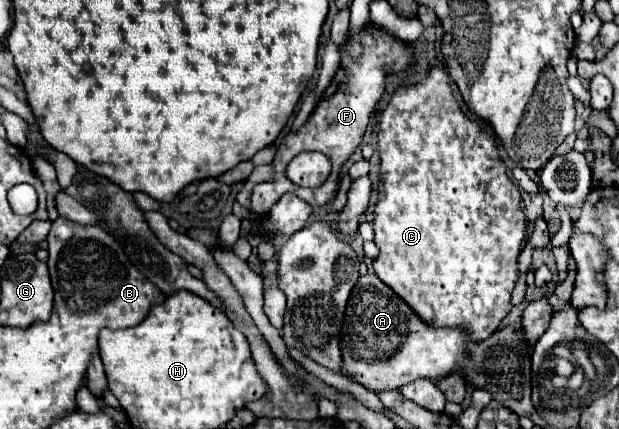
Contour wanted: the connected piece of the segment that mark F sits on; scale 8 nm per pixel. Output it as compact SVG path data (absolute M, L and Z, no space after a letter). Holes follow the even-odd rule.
M367 25L361 31L359 39L363 43L363 57L357 61L351 61L345 55L345 51L341 51L341 67L335 73L331 85L325 89L315 111L309 115L307 123L297 133L289 133L285 137L285 141L277 148L273 160L277 179L273 183L259 183L253 187L253 193L251 193L251 211L253 213L257 213L257 215L269 213L273 203L277 203L279 197L287 191L297 193L309 205L323 205L335 195L335 191L339 187L339 183L337 183L339 169L351 157L351 153L357 149L357 145L361 143L363 133L369 123L369 117L385 91L383 75L391 73L391 71L401 71L413 61L413 49L409 49L401 39L393 37L391 33L387 33L383 29L373 29L373 25ZM291 151L319 151L319 153L323 153L331 161L331 173L329 173L327 181L319 187L303 189L303 187L295 185L291 179L287 179L285 169L287 169L289 161L293 159L293 155L289 155Z

